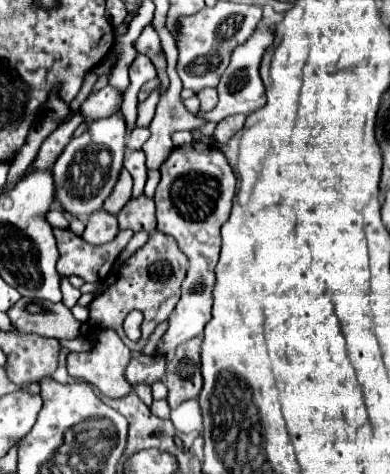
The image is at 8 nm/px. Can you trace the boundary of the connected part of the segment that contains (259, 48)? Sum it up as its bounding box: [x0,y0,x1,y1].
[197,29,273,123]

